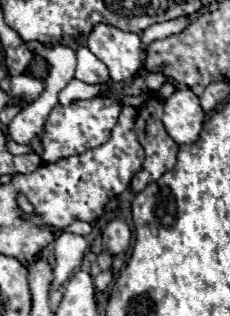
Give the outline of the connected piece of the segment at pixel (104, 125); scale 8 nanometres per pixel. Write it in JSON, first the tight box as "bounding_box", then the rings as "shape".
{"bounding_box":[41,95,121,163],"shape":[[[103,95],[87,99],[87,101],[75,101],[69,107],[55,105],[47,123],[45,123],[45,133],[43,133],[43,139],[41,139],[43,161],[53,163],[61,157],[79,155],[81,153],[79,147],[85,147],[85,151],[87,151],[87,149],[93,149],[93,147],[107,143],[109,137],[111,137],[111,131],[117,123],[119,113],[121,113],[119,101],[111,99],[111,97],[103,97]]]}

